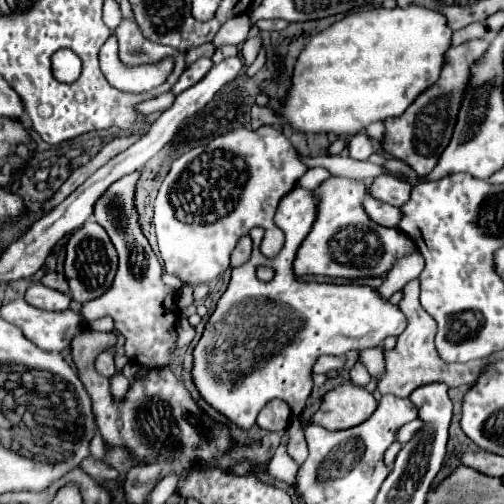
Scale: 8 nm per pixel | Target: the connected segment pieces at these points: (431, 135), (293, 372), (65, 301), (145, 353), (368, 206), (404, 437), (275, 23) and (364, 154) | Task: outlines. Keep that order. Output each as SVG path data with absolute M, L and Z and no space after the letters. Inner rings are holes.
M474 39L474 41L466 41L458 47L448 49L438 83L428 87L426 93L422 93L416 99L416 103L410 105L400 117L384 119L386 131L384 131L384 137L380 143L384 153L404 161L420 177L428 175L434 169L438 157L442 155L442 151L450 143L450 137L452 137L452 131L456 125L456 117L458 117L458 111L462 105L462 97L464 97L468 83L470 83L470 67L484 57L488 45L490 43L486 39Z
M294 187L282 197L276 209L274 223L284 231L284 247L276 257L264 257L260 253L260 241L264 237L262 227L254 227L250 237L254 241L252 257L240 267L232 269L232 279L224 295L220 297L216 311L206 323L206 331L194 349L194 383L200 395L232 423L242 429L250 429L256 423L256 415L270 399L282 399L290 405L293 417L301 415L304 403L313 388L312 365L320 355L346 355L348 351L382 347L382 341L390 335L400 335L406 327L406 317L390 301L382 299L374 287L368 285L338 285L338 283L306 283L296 279L292 261L316 219L316 201L312 191ZM256 265L272 265L276 275L272 281L256 279Z
M42 283L30 285L24 299L30 305L34 305L38 309L44 309L44 311L66 311L70 307L70 301L72 301L68 295L64 295L56 289L44 287Z
M142 169L130 175L124 175L122 179L112 183L94 203L92 215L106 229L110 241L116 247L118 273L104 295L100 295L98 299L86 301L82 305L80 315L86 321L94 321L104 315L114 317L116 331L126 337L126 355L134 363L146 369L152 369L152 367L164 367L174 363L170 353L178 341L178 331L176 331L178 309L176 309L176 289L162 283L162 265L154 255L138 223L134 193L136 193L136 181L140 179L140 173Z
M368 193L366 197L364 197L364 201L362 201L362 207L364 207L366 215L368 215L374 223L378 223L378 225L382 225L382 227L396 227L398 219L400 219L400 209L398 209L398 207L390 207L390 205L386 205L386 203L382 203L382 201L376 201L376 199L370 197Z
M414 419L414 421L410 421L410 423L406 423L404 427L400 427L400 429L396 431L396 441L398 441L398 443L402 443L402 445L404 445L404 443L408 443L408 441L412 439L412 435L414 435L414 431L416 431L418 427L422 427L422 425L420 425L416 419Z
M260 19L256 25L264 31L282 31L288 27L288 23L282 19Z
M358 133L358 135L354 135L350 139L348 151L350 151L350 157L352 159L366 161L374 153L374 145L372 145L372 141L370 141L370 137L366 133Z

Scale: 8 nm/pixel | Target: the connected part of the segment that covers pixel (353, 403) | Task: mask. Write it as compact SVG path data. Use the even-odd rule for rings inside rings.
M344 383L334 387L322 397L320 409L310 417L312 425L326 427L330 431L350 429L366 421L376 409L376 399L364 387Z

